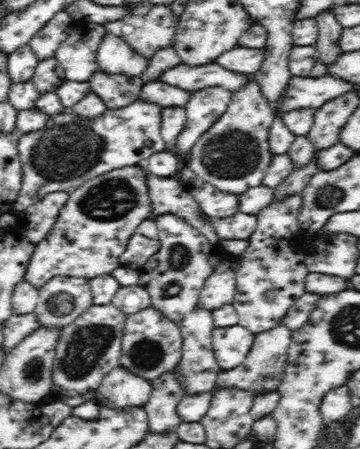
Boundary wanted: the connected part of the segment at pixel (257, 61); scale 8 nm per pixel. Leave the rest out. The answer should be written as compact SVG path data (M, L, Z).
M236 46L216 57L214 62L224 66L224 68L242 73L253 74L260 69L262 61L266 59L266 49L254 49Z

